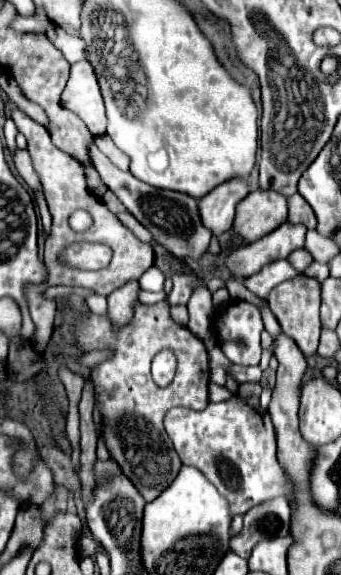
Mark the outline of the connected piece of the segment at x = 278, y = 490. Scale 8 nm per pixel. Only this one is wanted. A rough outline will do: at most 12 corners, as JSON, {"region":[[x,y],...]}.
{"region":[[233,395],[165,431],[233,515],[285,495],[271,419]]}

